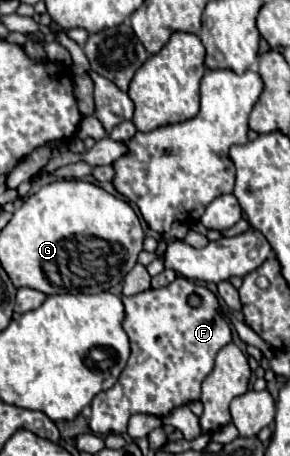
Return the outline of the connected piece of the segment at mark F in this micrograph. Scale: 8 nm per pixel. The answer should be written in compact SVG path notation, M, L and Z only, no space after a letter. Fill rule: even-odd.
M176 277L166 287L146 289L132 297L122 295L122 303L126 311L122 327L130 337L132 353L118 381L92 399L90 429L96 435L126 433L132 413L166 417L176 407L198 401L200 383L214 369L216 353L232 341L216 295L186 277ZM192 293L202 299L198 307L188 303Z

